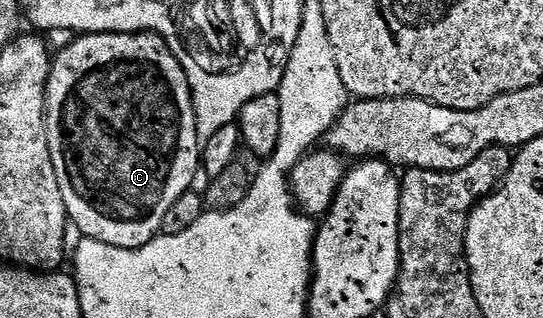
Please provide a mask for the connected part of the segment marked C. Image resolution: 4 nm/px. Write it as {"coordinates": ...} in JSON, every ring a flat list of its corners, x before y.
{"coordinates":[[82,34,72,39,70,46,56,51,49,67,49,83,45,89,45,127,47,128,47,144,51,152,51,164,55,168,55,176,59,180,59,192,63,192,65,212,70,223,78,226,84,237,94,238,103,244,118,246,124,250,138,250,151,239,161,234,163,216,167,216,167,208,179,200,194,185,193,177,199,174,203,139,197,135,194,91,189,91,189,78,186,67,167,48,165,38,155,34]]}

